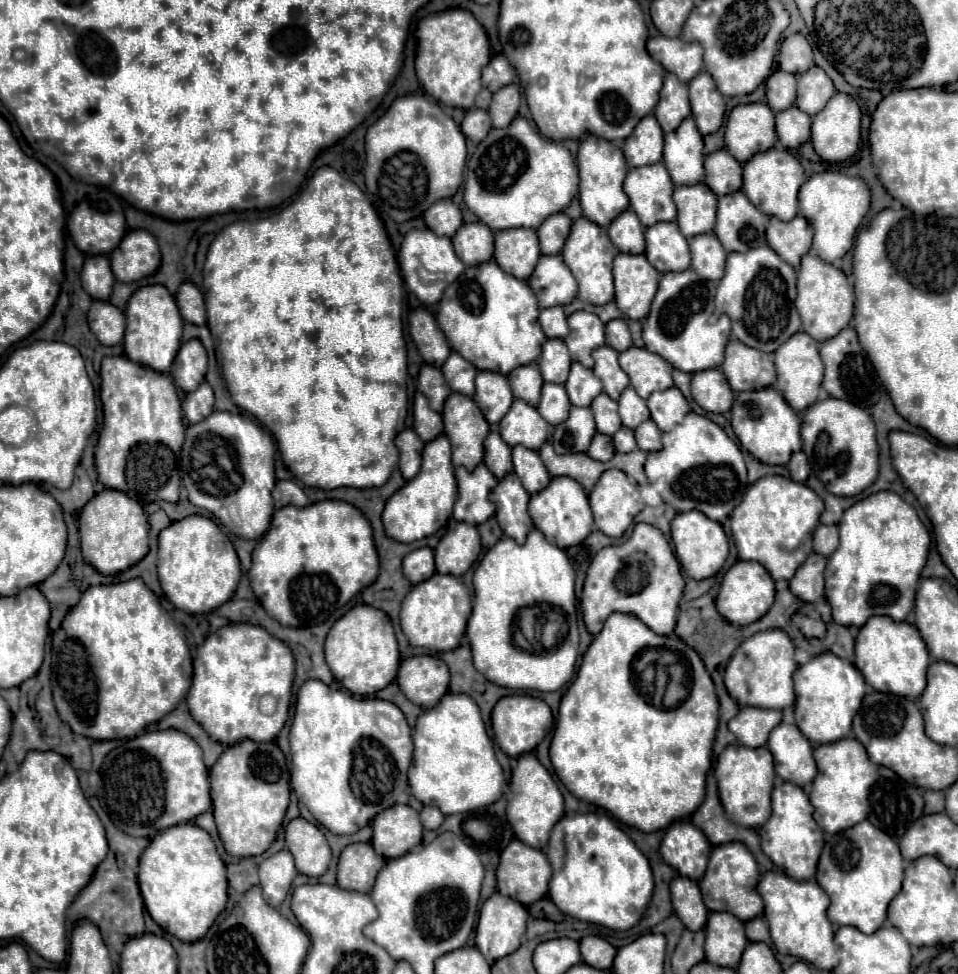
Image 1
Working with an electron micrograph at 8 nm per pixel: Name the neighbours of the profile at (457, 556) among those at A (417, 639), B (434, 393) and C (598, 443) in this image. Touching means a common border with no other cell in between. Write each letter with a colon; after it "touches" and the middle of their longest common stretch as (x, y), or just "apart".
A: touches (448, 574)
B: apart
C: apart

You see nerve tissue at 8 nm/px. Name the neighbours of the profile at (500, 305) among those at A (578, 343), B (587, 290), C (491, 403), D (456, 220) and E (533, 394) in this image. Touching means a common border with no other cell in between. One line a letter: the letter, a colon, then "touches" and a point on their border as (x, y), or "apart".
A: apart
B: apart
C: touches (493, 371)
D: apart
E: touches (520, 366)

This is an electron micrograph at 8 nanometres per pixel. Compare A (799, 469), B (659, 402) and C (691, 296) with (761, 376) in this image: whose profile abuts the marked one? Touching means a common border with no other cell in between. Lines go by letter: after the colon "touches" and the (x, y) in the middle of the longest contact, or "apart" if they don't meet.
A: apart
B: apart
C: touches (724, 352)

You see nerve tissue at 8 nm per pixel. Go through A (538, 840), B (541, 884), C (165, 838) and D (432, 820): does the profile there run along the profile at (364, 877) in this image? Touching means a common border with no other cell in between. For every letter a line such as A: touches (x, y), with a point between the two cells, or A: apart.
A: apart
B: apart
C: apart
D: apart

